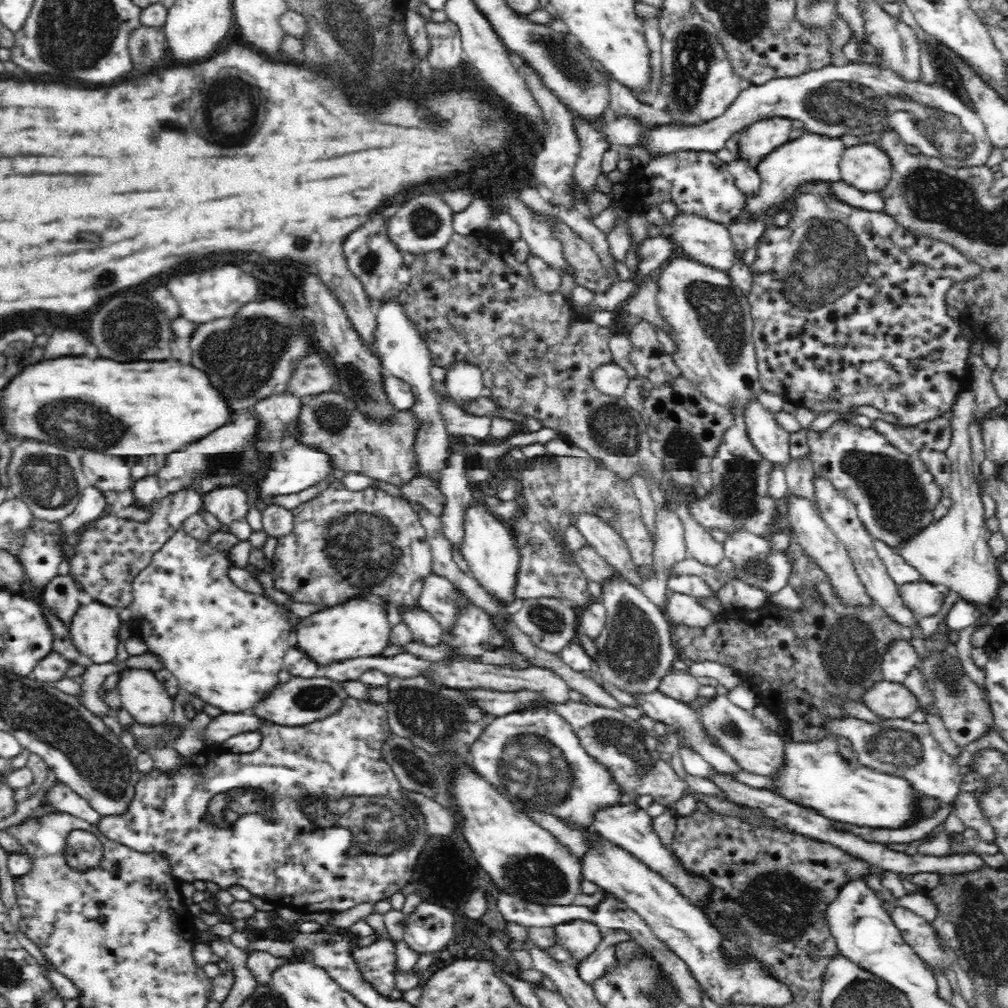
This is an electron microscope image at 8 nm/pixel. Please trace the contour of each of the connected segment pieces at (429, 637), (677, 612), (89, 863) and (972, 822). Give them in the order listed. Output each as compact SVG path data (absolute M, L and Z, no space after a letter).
M421 608L409 610L408 613L402 613L401 618L416 642L426 644L426 646L438 646L444 642L445 630L427 611Z
M679 592L668 598L663 611L673 625L708 626L715 618L698 603L697 597Z
M76 830L67 837L66 862L78 871L96 867L99 864L98 860L102 858L102 852L102 844L90 832Z
M959 792L954 798L956 815L964 826L975 829L984 841L992 843L995 840L993 826L980 807L979 796L975 792Z

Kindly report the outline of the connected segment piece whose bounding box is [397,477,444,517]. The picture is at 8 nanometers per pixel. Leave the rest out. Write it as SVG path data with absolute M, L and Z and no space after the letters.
M414 477L404 484L397 486L400 494L410 500L422 504L431 514L440 516L444 508L444 496L440 493L439 487L436 487L428 477Z

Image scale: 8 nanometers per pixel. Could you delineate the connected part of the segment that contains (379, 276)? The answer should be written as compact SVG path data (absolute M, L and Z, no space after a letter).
M374 214L364 226L360 226L354 234L350 234L348 240L344 242L343 253L348 268L354 276L360 279L366 294L373 302L376 299L399 295L409 285L410 279L413 277L409 267L404 266L403 252L389 237L387 223L384 222L382 214Z

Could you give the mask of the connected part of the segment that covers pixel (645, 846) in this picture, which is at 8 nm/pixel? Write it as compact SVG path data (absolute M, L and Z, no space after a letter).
M617 800L616 803L607 804L606 807L598 807L592 812L591 828L632 855L636 855L650 869L658 872L658 875L661 875L670 885L680 891L690 902L699 906L699 900L703 899L703 895L708 891L707 882L699 881L699 878L691 878L689 874L684 874L683 869L675 866L672 851L661 844L654 831L652 820L647 812L635 802L622 803L622 800Z

